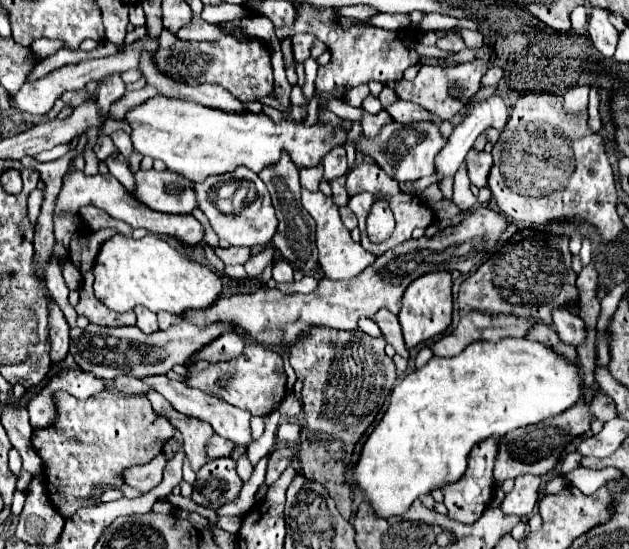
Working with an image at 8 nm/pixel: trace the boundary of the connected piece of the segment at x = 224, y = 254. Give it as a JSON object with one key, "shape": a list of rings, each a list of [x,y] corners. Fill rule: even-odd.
{"shape":[[[216,248],[216,256],[224,262],[224,264],[244,264],[250,258],[250,250],[248,248]]]}

